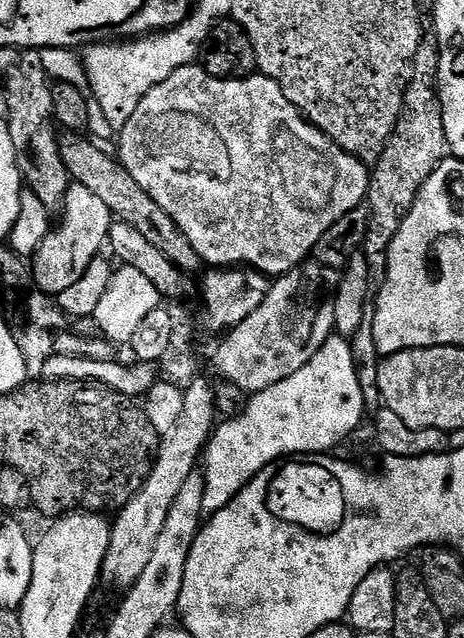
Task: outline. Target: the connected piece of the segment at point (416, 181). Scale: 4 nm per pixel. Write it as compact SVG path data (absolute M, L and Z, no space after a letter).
M427 31L419 38L417 55L411 60L411 81L403 96L403 110L397 127L373 166L371 186L365 198L369 210L367 234L363 240L362 257L367 260L371 272L372 290L378 291L387 274L389 247L401 231L401 223L409 215L423 184L433 175L433 171L445 160L448 152L445 139L445 123L439 102L439 44L434 32Z

